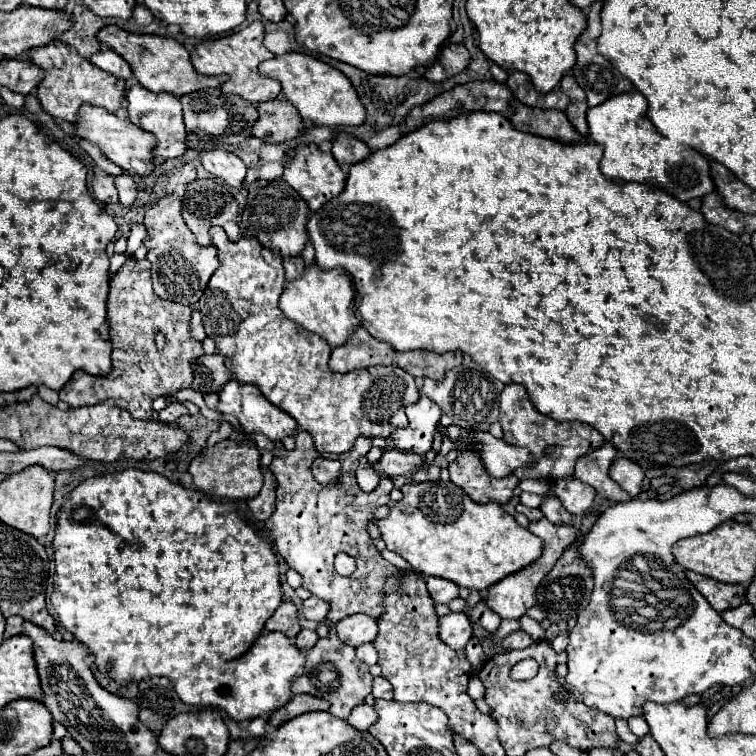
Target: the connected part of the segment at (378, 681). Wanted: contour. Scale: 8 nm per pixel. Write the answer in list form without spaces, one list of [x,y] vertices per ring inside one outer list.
[[[382,676],[374,678],[372,696],[374,698],[382,698],[382,700],[392,700],[392,684],[386,678],[382,678]]]

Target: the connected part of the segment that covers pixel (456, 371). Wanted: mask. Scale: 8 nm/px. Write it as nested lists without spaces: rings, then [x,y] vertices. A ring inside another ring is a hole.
[[[462,364],[452,368],[444,382],[436,382],[430,378],[424,378],[422,394],[428,396],[432,402],[436,402],[442,410],[442,414],[450,416],[454,424],[462,426],[464,430],[488,430],[490,424],[498,420],[498,408],[500,408],[500,394],[504,390],[504,384],[490,376],[480,364]]]

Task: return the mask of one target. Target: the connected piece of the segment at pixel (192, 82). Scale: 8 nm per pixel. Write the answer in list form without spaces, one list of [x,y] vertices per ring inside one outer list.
[[[104,26],[98,32],[98,42],[106,44],[110,50],[116,50],[130,66],[134,72],[134,78],[148,90],[152,92],[170,92],[174,96],[184,96],[196,90],[206,90],[206,88],[218,88],[226,76],[202,76],[194,70],[190,56],[182,44],[178,44],[174,38],[164,38],[164,36],[144,36],[144,34],[130,34],[124,32],[118,26]]]

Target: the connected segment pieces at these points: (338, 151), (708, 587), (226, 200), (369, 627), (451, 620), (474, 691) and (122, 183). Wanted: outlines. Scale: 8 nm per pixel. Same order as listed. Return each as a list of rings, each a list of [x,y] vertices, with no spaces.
[[[338,132],[336,138],[332,140],[332,156],[344,168],[364,160],[368,154],[370,154],[370,148],[366,146],[366,142],[348,132]]]
[[[692,570],[686,572],[688,580],[698,588],[698,592],[710,602],[710,606],[718,612],[736,608],[746,602],[746,588],[742,584],[724,584],[716,582],[712,578],[706,578],[702,574],[696,574]]]
[[[194,180],[186,186],[186,192],[182,196],[182,216],[184,222],[188,224],[188,228],[194,232],[196,242],[202,246],[210,244],[210,228],[212,226],[222,226],[228,234],[230,240],[238,240],[240,236],[240,228],[238,228],[238,202],[234,200],[234,196],[230,194],[230,188],[224,182],[218,180]]]
[[[364,614],[346,616],[342,622],[336,622],[334,628],[338,632],[338,638],[344,644],[352,644],[352,646],[374,642],[374,638],[378,634],[376,620],[370,616],[364,616]]]
[[[464,612],[446,614],[444,618],[440,618],[440,640],[448,644],[452,650],[464,650],[470,638],[472,638],[472,624]]]
[[[472,676],[472,678],[470,678],[470,682],[468,682],[468,694],[470,694],[474,700],[478,700],[478,698],[484,696],[484,684],[482,684],[482,680],[480,680],[478,676]]]
[[[122,174],[116,178],[116,188],[118,188],[118,194],[120,194],[120,202],[124,206],[130,206],[134,200],[136,200],[136,184],[132,180],[130,174]]]

